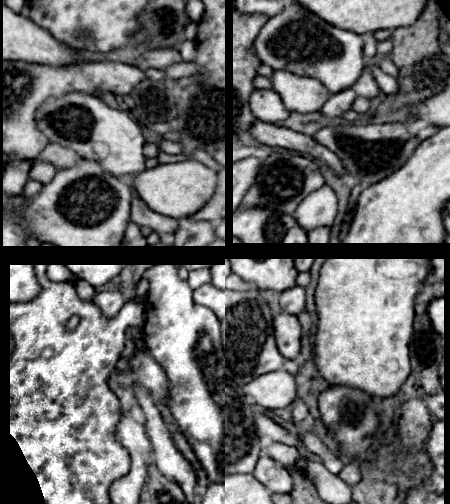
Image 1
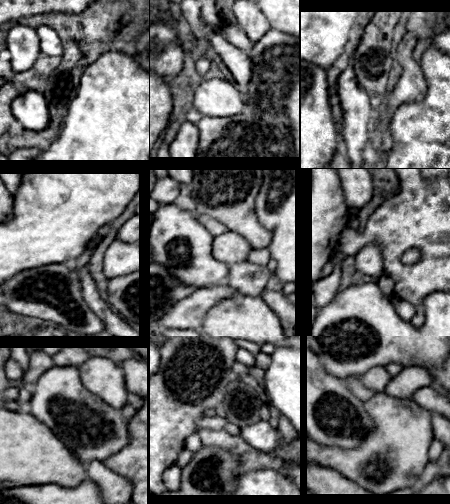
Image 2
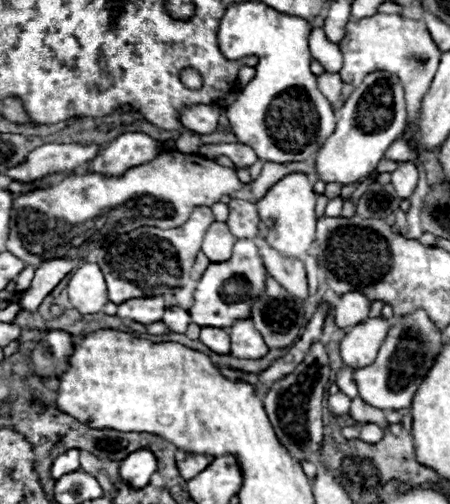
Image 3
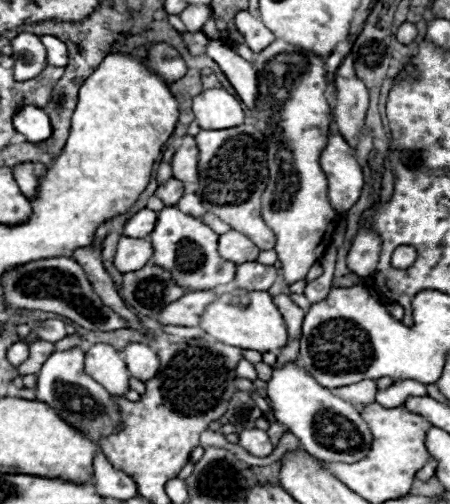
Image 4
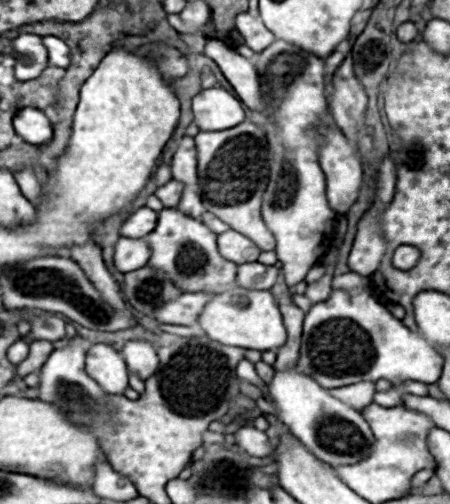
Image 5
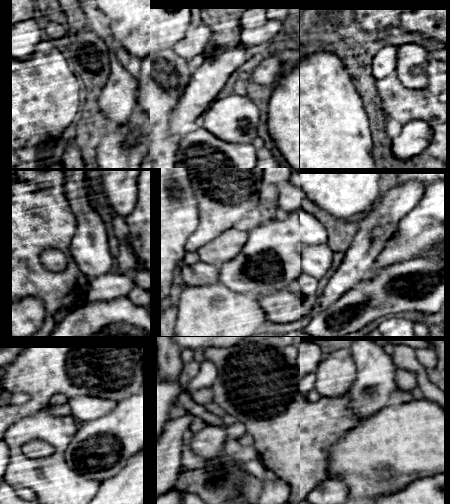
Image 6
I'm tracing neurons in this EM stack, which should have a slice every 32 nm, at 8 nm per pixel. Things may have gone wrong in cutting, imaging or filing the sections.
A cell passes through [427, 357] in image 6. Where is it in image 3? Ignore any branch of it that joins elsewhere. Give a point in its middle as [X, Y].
[370, 432]

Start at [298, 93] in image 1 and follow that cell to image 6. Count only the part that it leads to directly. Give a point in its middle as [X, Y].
[335, 376]

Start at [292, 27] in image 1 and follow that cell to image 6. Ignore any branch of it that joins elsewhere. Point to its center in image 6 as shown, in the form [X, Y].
[375, 383]

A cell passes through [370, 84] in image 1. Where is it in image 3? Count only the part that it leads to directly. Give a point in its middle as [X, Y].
[361, 412]

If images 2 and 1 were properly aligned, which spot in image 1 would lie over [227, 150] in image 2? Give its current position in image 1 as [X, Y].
[247, 344]

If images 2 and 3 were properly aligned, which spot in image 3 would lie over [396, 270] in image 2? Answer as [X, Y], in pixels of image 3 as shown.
[208, 92]

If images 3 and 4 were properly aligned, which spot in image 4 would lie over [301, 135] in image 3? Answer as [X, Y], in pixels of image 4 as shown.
[323, 351]

